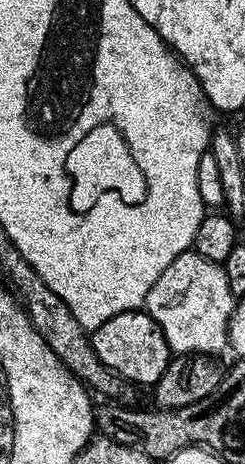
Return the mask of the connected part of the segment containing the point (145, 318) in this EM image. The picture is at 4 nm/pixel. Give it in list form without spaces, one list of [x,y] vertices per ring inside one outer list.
[[[144,310],[116,314],[116,318],[108,318],[104,326],[93,329],[90,341],[100,362],[104,362],[104,366],[108,366],[135,386],[157,384],[171,367],[172,353],[168,342],[158,323]]]

